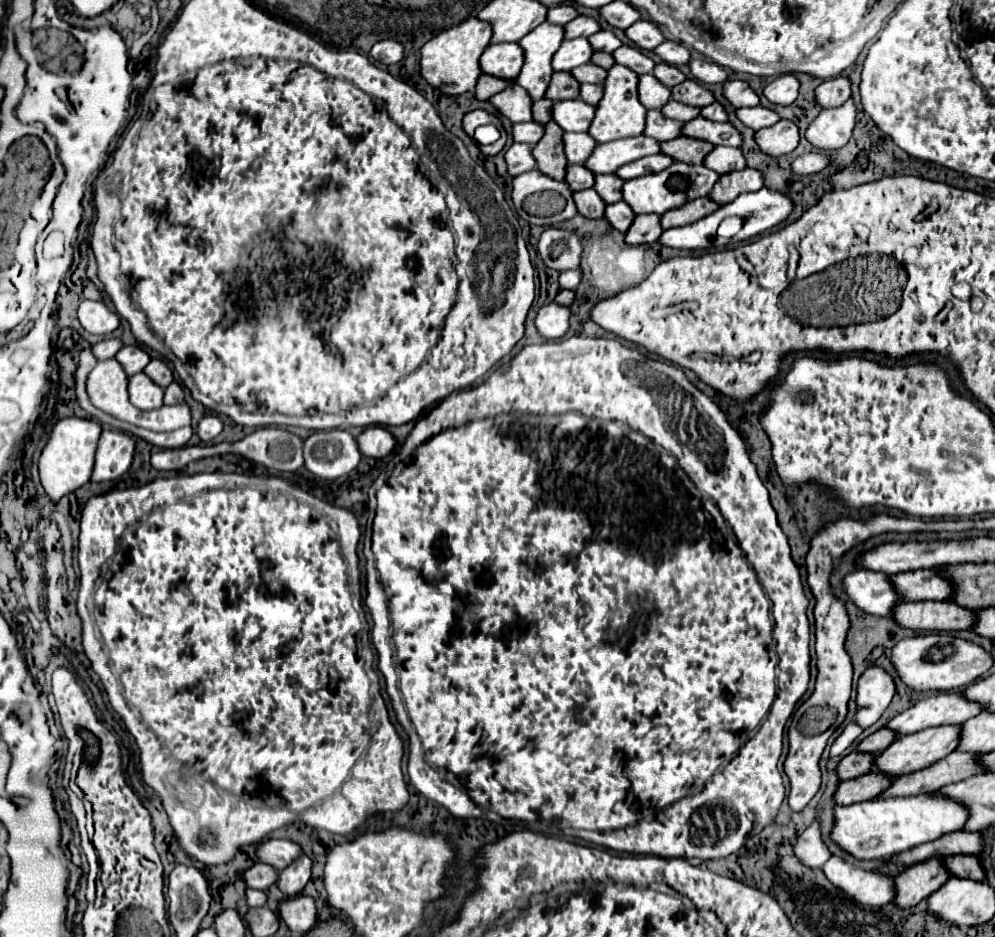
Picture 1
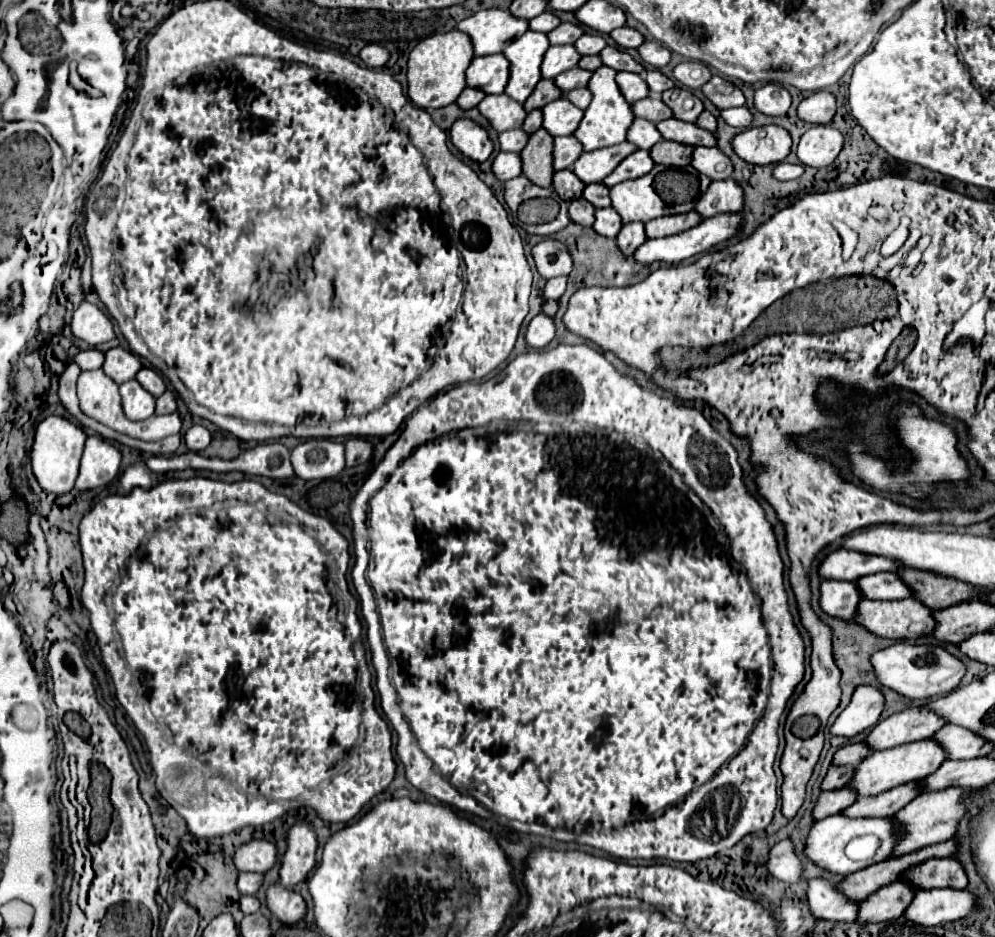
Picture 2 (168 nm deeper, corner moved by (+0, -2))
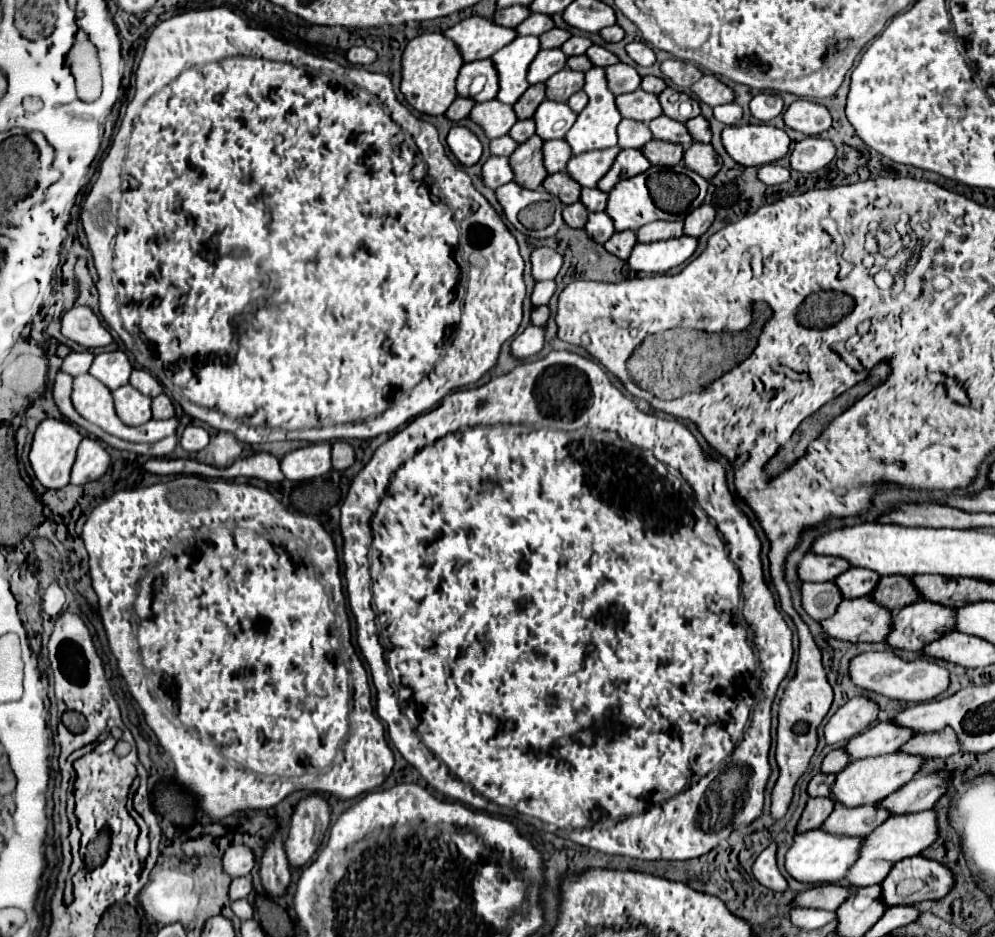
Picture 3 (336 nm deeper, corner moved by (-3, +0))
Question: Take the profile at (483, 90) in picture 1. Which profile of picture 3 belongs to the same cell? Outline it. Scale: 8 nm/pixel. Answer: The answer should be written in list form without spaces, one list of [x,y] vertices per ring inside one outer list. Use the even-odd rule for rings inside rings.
[[[456,98],[450,108],[446,110],[446,116],[452,120],[452,122],[460,122],[462,118],[466,118],[470,114],[474,106],[474,100],[472,98]]]

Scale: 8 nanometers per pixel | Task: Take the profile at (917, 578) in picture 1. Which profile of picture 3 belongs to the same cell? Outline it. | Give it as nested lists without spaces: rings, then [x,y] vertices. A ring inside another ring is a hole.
[[[848,568],[846,572],[842,572],[842,576],[834,578],[834,584],[838,584],[842,598],[862,598],[870,594],[870,588],[874,588],[878,580],[880,576],[866,572],[866,568]]]

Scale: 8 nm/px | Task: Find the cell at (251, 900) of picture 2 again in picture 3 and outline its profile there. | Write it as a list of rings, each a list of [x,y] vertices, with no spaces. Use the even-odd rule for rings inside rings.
[[[236,900],[236,902],[230,904],[230,908],[232,908],[232,912],[234,912],[240,920],[250,920],[250,918],[254,916],[254,908],[252,908],[252,904],[250,904],[248,900]]]

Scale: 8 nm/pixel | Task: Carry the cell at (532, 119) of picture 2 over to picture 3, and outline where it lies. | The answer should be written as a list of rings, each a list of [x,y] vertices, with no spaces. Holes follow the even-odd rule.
[[[520,120],[520,122],[516,122],[514,126],[512,126],[512,130],[508,132],[508,136],[516,142],[516,144],[522,144],[522,142],[526,142],[528,138],[532,138],[534,136],[534,122],[532,120]]]

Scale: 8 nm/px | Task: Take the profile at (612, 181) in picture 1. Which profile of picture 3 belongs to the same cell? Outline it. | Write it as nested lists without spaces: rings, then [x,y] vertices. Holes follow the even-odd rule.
[[[582,188],[580,202],[588,208],[588,212],[602,212],[606,208],[608,194],[598,188]]]

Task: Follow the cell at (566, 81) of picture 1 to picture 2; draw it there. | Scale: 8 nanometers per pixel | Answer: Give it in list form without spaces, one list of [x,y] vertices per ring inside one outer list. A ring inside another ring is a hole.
[[[543,80],[543,82],[539,82],[539,86],[535,86],[535,94],[531,94],[531,98],[527,98],[523,108],[527,112],[531,112],[533,108],[543,108],[545,104],[549,104],[557,98],[563,98],[563,90],[555,84],[555,80]]]

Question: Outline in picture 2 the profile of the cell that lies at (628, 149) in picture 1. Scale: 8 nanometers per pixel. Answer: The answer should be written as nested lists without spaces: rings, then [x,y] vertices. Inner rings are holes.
[[[621,142],[619,146],[609,146],[609,148],[603,148],[603,150],[583,152],[579,156],[579,160],[575,162],[573,172],[585,184],[603,182],[603,178],[609,176],[635,150],[637,150],[637,146],[633,146],[631,142]]]

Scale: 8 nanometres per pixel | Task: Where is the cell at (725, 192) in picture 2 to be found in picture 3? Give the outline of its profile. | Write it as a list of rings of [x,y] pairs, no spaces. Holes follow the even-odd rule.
[[[702,204],[700,208],[688,212],[688,216],[684,218],[684,234],[686,236],[702,236],[712,222],[714,222],[714,206]]]

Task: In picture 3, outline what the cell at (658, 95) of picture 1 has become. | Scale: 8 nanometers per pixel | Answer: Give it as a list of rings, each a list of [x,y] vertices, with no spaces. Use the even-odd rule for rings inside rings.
[[[612,64],[612,66],[606,66],[606,82],[608,82],[608,90],[612,94],[626,94],[626,92],[632,92],[640,86],[640,74],[628,66],[628,64]]]

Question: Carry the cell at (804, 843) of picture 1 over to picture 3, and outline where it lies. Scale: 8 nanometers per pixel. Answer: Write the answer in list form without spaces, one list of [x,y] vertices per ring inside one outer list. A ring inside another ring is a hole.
[[[770,844],[752,864],[752,874],[754,878],[768,890],[772,892],[784,892],[786,890],[786,880],[780,876],[780,870],[776,866],[776,844]]]

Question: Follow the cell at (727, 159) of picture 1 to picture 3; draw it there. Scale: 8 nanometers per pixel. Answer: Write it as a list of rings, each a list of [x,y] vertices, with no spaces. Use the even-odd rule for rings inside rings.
[[[692,142],[690,148],[684,150],[684,166],[708,180],[710,176],[714,176],[718,172],[720,162],[718,162],[718,156],[710,144]]]

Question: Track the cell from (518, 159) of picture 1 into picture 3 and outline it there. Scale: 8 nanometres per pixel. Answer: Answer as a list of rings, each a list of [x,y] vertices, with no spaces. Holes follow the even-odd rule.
[[[490,156],[482,166],[482,180],[492,190],[508,184],[512,178],[514,178],[514,172],[508,164],[508,158],[504,156]]]

